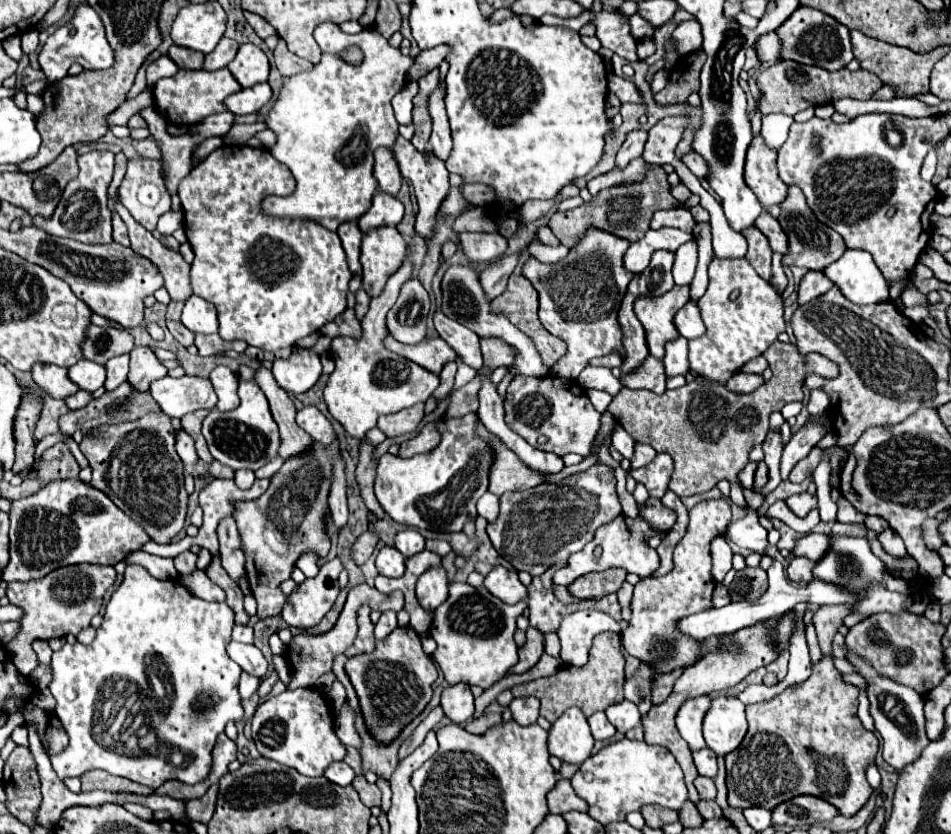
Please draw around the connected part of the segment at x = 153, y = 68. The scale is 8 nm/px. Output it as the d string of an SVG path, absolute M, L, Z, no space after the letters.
M162 55L160 59L156 59L154 63L148 65L146 69L146 79L148 79L148 85L154 87L158 79L164 79L164 77L172 77L178 73L178 67L176 63L172 63L172 59L168 59L166 55Z

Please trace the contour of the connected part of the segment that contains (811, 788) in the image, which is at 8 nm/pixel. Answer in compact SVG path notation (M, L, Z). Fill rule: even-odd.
M824 605L814 613L814 629L818 635L818 643L824 659L814 665L812 675L802 685L788 687L780 695L770 701L746 705L748 733L738 749L726 755L726 787L728 787L728 805L738 809L748 807L764 807L774 809L776 805L790 801L798 795L816 795L838 809L840 815L852 817L856 815L872 795L872 787L866 781L866 767L874 761L878 751L878 739L874 733L866 731L858 719L858 689L846 685L840 679L840 673L832 665L830 643L838 633L844 617L852 613L848 605Z

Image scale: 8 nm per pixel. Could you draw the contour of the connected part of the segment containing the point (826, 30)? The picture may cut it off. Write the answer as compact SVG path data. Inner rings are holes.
M798 7L792 13L792 17L786 19L780 29L776 29L776 35L782 43L780 59L792 59L796 63L816 65L828 71L838 71L854 59L850 45L850 31L844 25L840 25L836 19L810 7Z

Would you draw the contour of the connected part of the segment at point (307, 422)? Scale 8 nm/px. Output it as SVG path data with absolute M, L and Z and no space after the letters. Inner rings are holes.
M304 407L296 413L296 423L320 445L330 447L330 443L336 439L336 433L332 429L332 423L316 409L316 407Z

